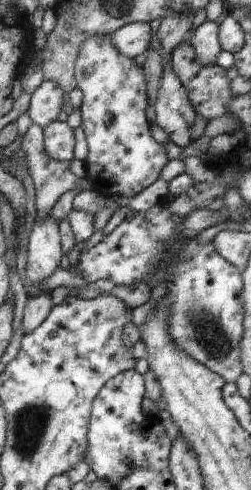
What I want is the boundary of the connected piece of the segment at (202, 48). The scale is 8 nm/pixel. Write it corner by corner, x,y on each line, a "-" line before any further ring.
207,19
193,31
193,37
191,37
191,47
199,57
199,63
205,67
215,65
217,56
223,51
219,44
218,25
219,22

